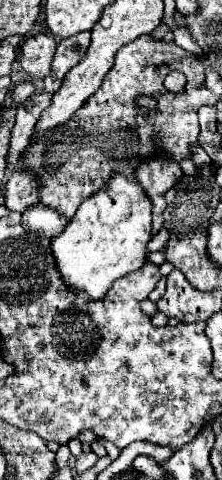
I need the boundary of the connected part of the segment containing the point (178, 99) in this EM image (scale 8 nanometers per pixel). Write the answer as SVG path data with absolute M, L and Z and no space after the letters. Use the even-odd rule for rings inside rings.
M141 36L123 46L117 52L113 68L103 80L105 84L111 82L113 86L99 88L75 112L75 116L69 118L69 122L55 126L39 138L33 138L21 152L17 170L27 170L37 178L41 186L41 204L59 210L67 218L73 218L79 204L109 184L113 174L135 178L133 168L137 168L141 160L149 158L149 152L153 152L153 140L161 140L161 144L169 148L169 156L173 156L177 162L191 158L189 146L197 144L199 136L197 90L171 94L163 86L163 80L171 70L169 64L189 58L191 54L179 48L175 42L157 42L151 36ZM137 92L149 92L149 96L157 100L157 116L141 116L141 112L133 108L133 96L137 96ZM107 132L113 132L113 150L103 150L93 144L91 136L101 136Z

